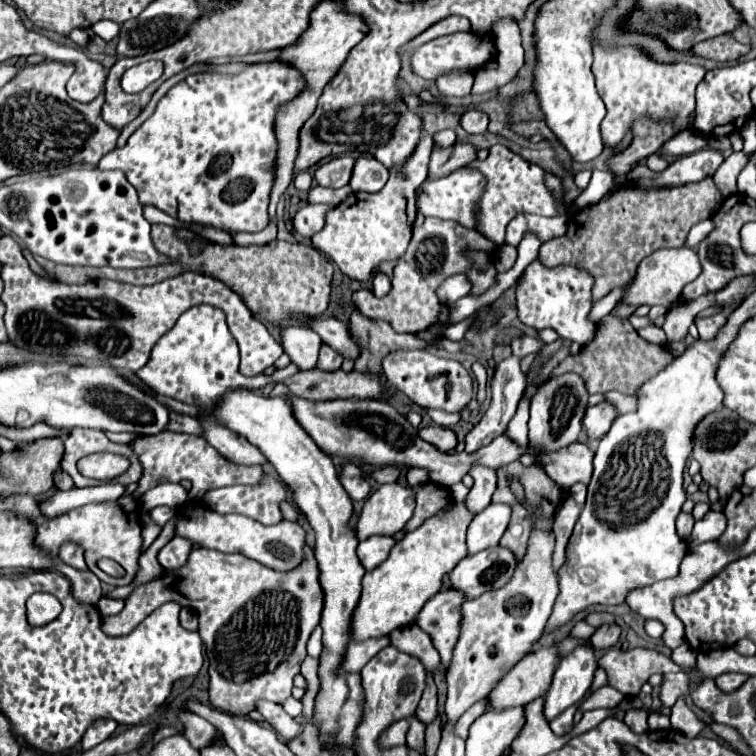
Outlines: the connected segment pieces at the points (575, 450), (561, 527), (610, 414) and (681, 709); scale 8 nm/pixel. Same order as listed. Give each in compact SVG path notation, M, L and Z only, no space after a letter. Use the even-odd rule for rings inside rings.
M576 441L564 451L544 455L540 463L548 471L548 477L552 477L558 485L570 489L576 483L584 483L584 485L590 483L592 459L594 459L594 451L590 449L590 445Z
M566 497L562 501L562 505L556 511L556 519L554 519L554 535L556 535L556 547L554 547L554 555L552 555L552 569L558 573L566 561L566 545L568 539L572 535L572 529L576 525L576 519L580 515L580 507L574 503L574 499Z
M598 403L594 407L586 409L586 415L582 419L582 429L588 441L598 441L602 435L608 433L608 427L612 425L612 419L616 417L616 409L610 403Z
M684 697L677 699L671 708L670 723L672 729L684 733L686 737L696 737L706 727L706 723L700 721L698 715L688 709Z

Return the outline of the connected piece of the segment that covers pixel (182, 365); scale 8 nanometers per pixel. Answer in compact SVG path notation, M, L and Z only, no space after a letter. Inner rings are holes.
M200 305L188 309L178 323L160 337L156 347L152 349L152 359L136 373L144 383L148 383L156 393L176 397L186 403L208 403L216 401L216 395L228 391L228 387L250 387L260 389L266 387L270 381L284 381L288 375L298 371L296 365L288 365L286 369L278 369L272 377L258 375L258 377L244 377L238 373L240 353L236 339L228 331L226 317L220 309Z

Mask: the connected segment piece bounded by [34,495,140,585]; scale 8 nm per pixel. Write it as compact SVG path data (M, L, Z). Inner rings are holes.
M122 495L118 501L110 503L94 503L94 505L84 505L78 509L68 511L66 515L60 515L56 519L46 519L36 527L36 537L34 543L38 549L46 551L52 559L58 559L60 547L66 543L76 543L84 549L86 563L90 571L102 579L108 585L128 585L136 571L138 571L138 557L140 557L140 519L138 519L138 503L132 499L132 495ZM102 557L112 557L124 567L124 577L112 579L110 575L102 573L98 569L98 561Z

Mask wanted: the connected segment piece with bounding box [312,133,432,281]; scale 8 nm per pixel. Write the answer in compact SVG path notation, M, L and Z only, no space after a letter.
M422 133L412 155L404 163L390 167L390 179L378 193L350 193L348 199L344 199L340 205L336 205L332 211L326 213L326 227L312 237L312 245L326 257L330 257L346 277L356 281L368 281L380 263L400 259L404 255L412 237L412 223L416 219L416 195L428 175L430 151L432 151L432 135Z

